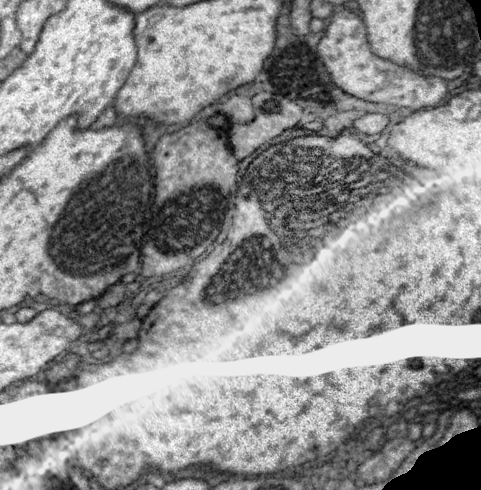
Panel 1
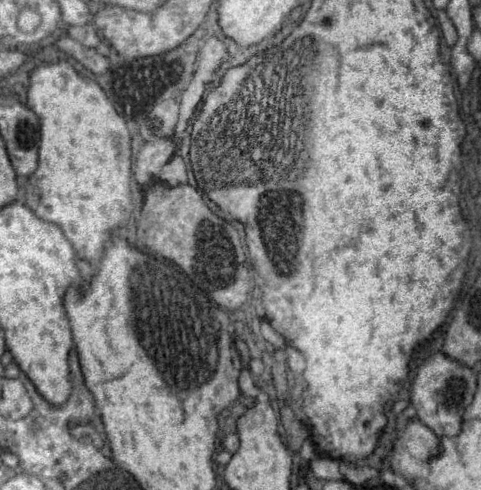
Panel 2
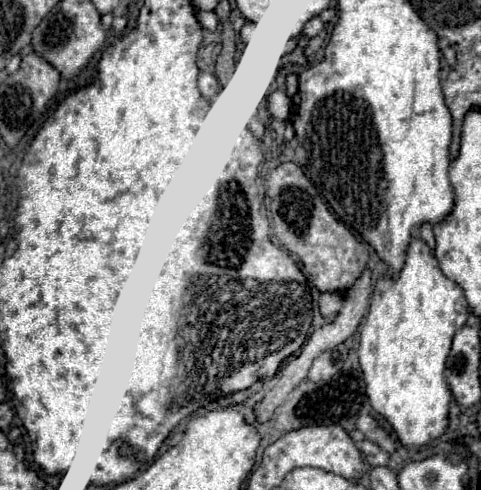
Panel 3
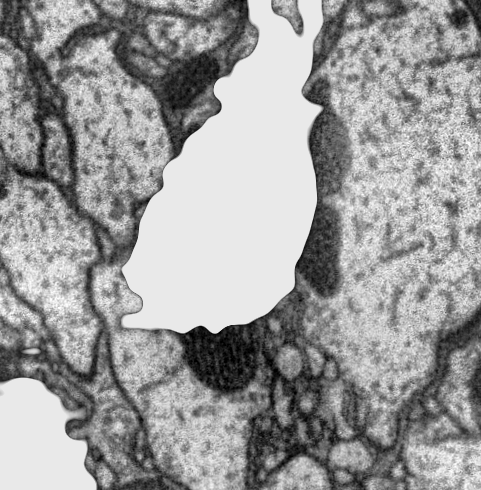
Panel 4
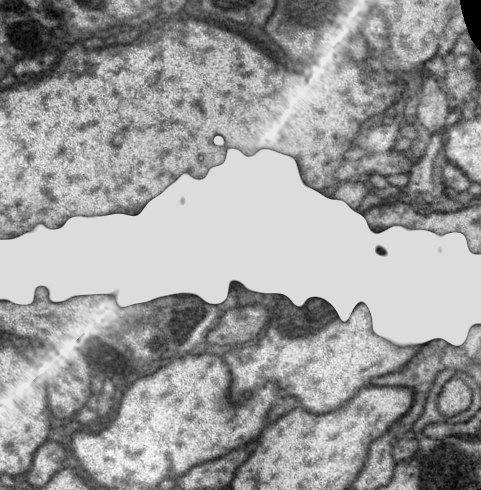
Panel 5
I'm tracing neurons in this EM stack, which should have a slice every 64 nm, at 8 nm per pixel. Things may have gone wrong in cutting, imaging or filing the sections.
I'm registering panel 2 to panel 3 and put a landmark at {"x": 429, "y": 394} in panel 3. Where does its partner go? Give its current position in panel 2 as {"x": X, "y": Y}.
{"x": 46, "y": 104}

